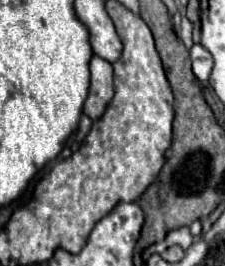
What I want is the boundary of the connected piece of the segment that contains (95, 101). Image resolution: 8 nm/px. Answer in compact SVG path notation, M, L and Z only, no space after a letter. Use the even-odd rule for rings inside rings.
M93 55L91 57L91 89L89 97L83 105L83 113L93 121L99 119L113 97L113 67L105 59Z

